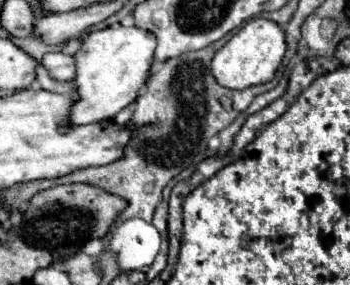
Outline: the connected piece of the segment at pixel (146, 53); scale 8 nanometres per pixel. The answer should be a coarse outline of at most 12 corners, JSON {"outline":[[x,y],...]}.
{"outline":[[119,23],[81,37],[75,125],[113,119],[157,39]]}

